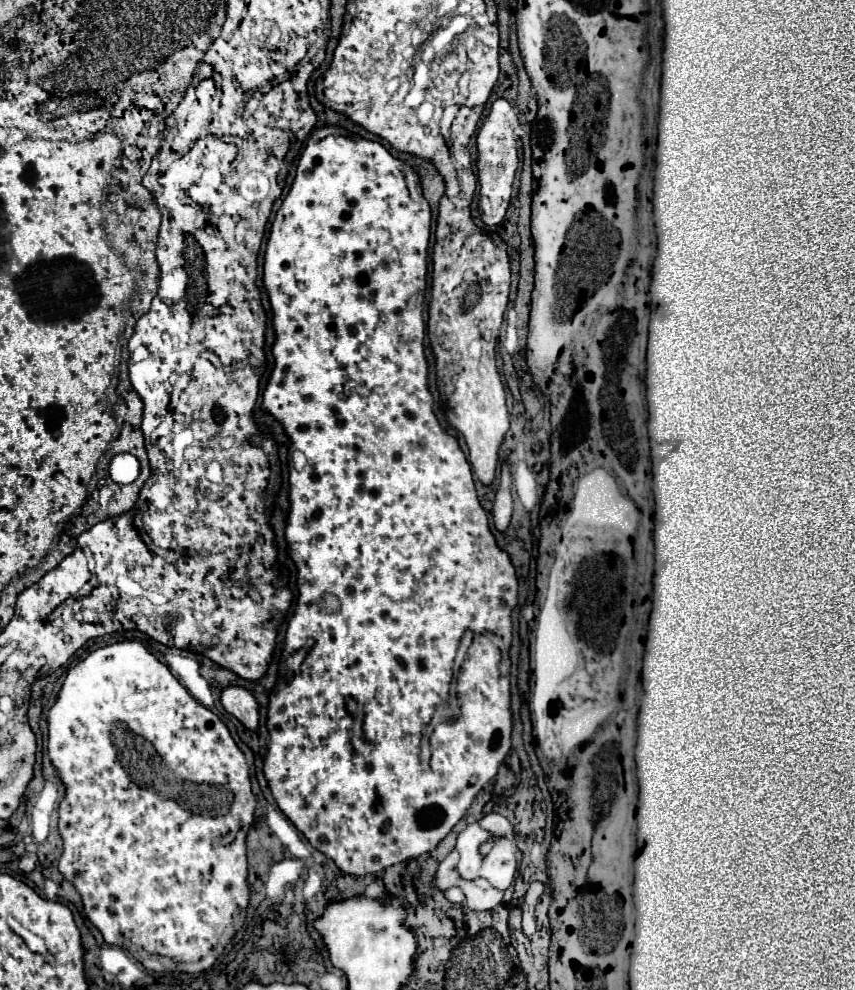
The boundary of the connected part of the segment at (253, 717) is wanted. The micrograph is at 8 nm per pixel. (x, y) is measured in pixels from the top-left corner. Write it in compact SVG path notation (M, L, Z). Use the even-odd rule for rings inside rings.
M227 687L221 693L221 705L231 715L235 713L237 719L251 731L259 729L259 703L257 699L243 687Z

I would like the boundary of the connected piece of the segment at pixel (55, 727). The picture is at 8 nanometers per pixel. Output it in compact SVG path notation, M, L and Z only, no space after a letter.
M121 641L91 651L83 661L69 669L65 683L57 695L57 701L47 713L49 743L47 753L51 765L57 769L57 777L65 785L65 797L59 807L59 833L63 839L63 855L59 859L61 875L79 891L87 919L101 931L109 945L117 945L129 951L143 967L153 971L181 971L201 973L211 967L217 957L215 947L221 943L227 927L233 925L237 913L249 907L249 883L247 883L247 845L245 837L255 821L255 795L251 791L249 763L243 751L233 741L227 725L207 707L197 703L189 691L171 675L169 667L161 663L139 641Z

